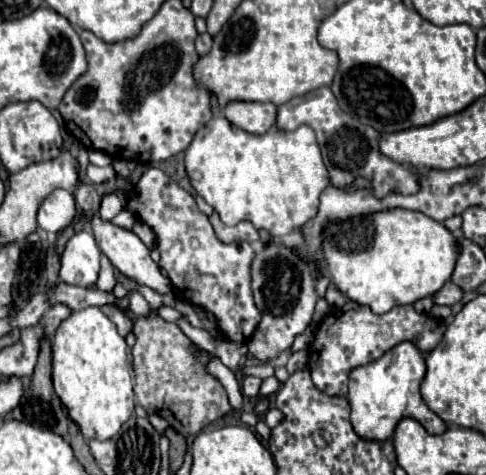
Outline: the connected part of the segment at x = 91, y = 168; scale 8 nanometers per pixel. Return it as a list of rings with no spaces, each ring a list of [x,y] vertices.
[[[89,164],[86,169],[87,179],[95,184],[102,183],[113,178],[113,167],[112,165],[106,167],[98,167],[93,164]]]

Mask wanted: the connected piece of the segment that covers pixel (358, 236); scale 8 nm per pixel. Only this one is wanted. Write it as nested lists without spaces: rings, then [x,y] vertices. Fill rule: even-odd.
[[[404,208],[376,212],[370,216],[356,216],[338,224],[330,224],[324,230],[322,244],[328,270],[340,292],[358,304],[370,306],[376,314],[384,314],[400,304],[414,304],[416,300],[434,296],[450,280],[460,256],[458,238],[444,224],[428,218],[418,210]]]

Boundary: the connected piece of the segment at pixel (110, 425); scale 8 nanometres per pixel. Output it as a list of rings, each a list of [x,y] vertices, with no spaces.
[[[100,308],[72,312],[52,338],[52,382],[68,416],[78,424],[82,436],[108,440],[134,414],[132,374],[128,346],[116,326]]]

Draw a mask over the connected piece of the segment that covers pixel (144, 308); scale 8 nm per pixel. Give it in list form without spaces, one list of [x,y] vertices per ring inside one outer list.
[[[132,290],[132,292],[128,294],[128,298],[130,298],[130,308],[132,308],[132,312],[136,312],[136,314],[140,314],[140,316],[148,314],[150,306],[148,306],[148,302],[144,300],[144,296],[142,296],[140,292]]]

